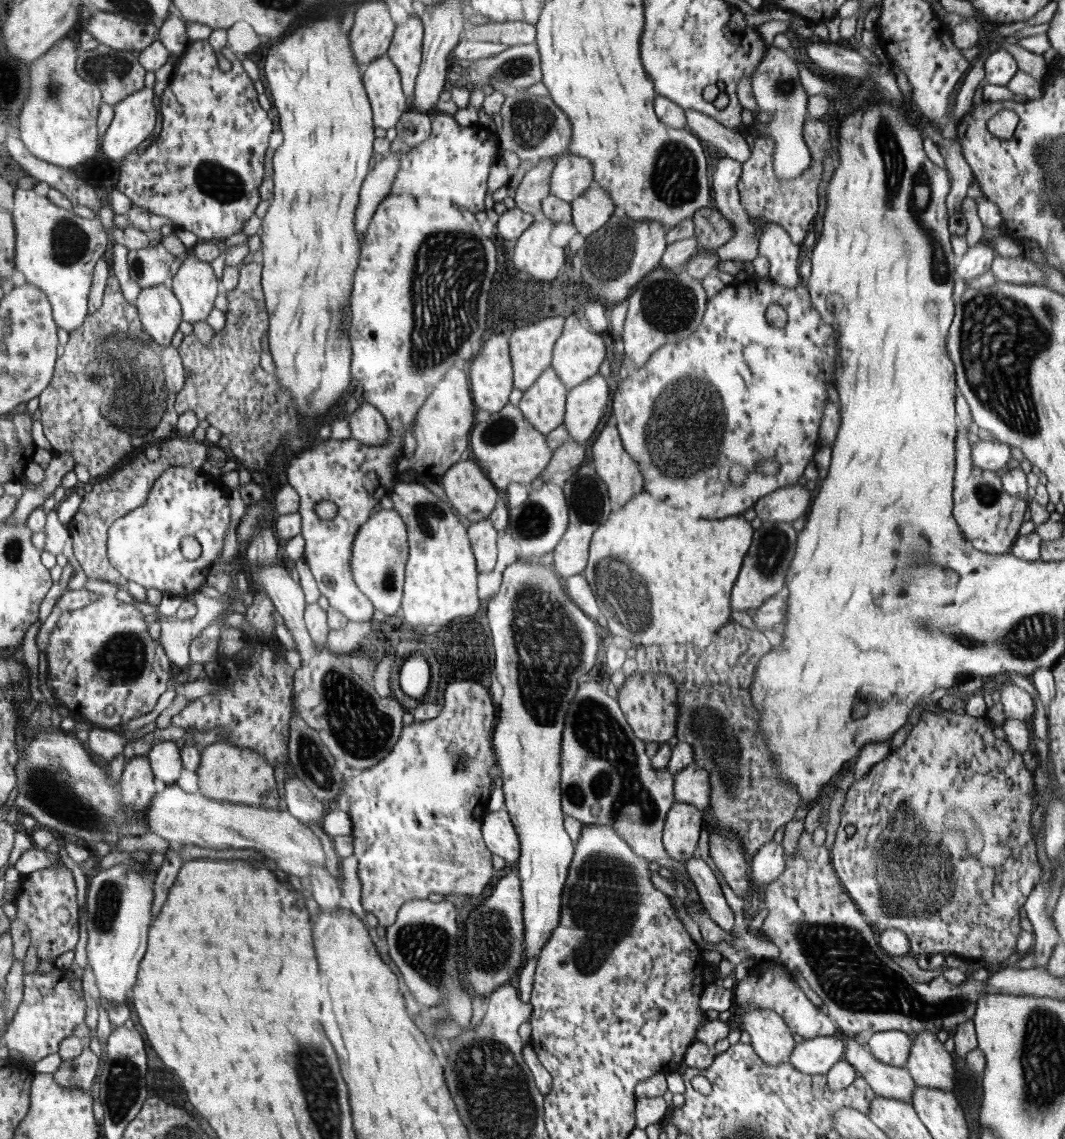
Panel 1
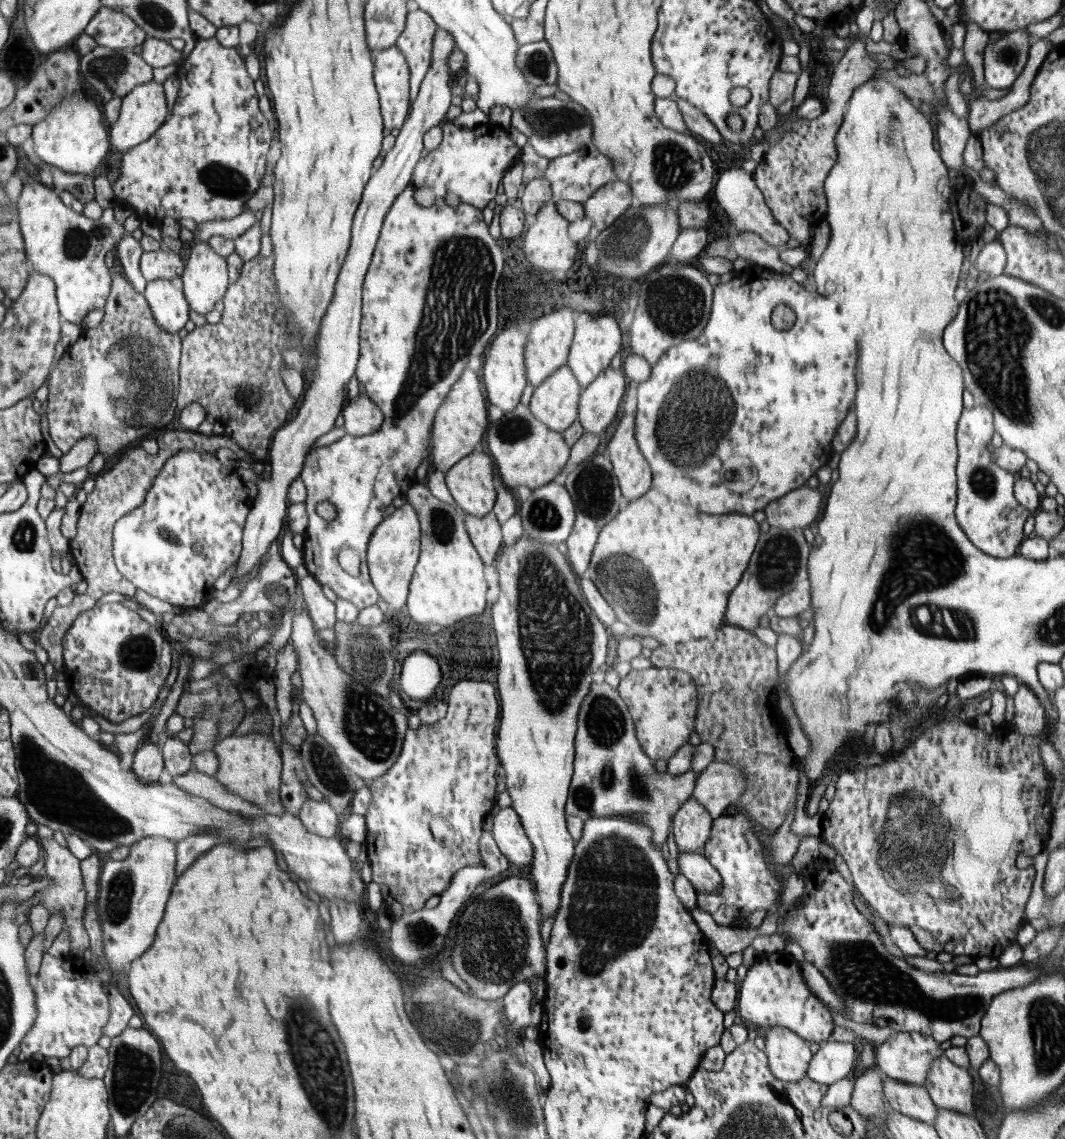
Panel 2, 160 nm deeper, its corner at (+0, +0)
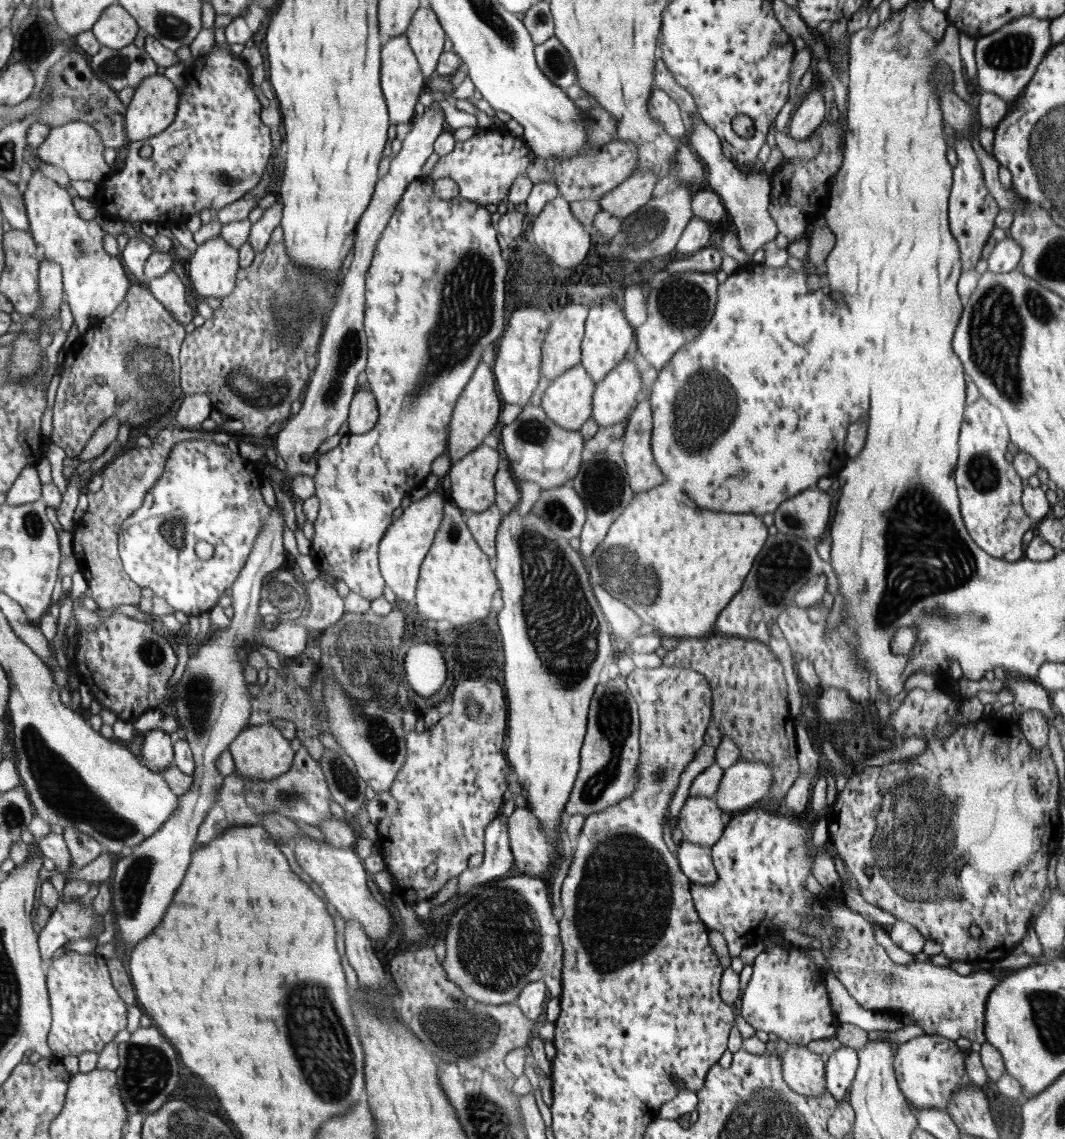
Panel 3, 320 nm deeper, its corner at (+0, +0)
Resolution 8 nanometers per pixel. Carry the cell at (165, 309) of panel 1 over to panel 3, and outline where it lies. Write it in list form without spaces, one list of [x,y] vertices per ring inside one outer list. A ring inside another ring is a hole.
[[[173,269],[158,278],[148,280],[148,290],[182,325],[192,323],[194,309],[184,302],[184,284],[180,277],[182,270]]]

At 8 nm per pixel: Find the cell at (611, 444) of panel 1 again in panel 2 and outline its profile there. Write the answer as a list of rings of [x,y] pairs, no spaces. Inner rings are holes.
[[[637,387],[636,392],[632,392],[632,396],[628,396],[628,400],[624,400],[624,415],[606,448],[626,502],[639,499],[654,486],[654,473],[651,471],[651,465],[648,464],[647,457],[640,451],[639,442],[636,441],[635,436],[638,396],[639,388]]]

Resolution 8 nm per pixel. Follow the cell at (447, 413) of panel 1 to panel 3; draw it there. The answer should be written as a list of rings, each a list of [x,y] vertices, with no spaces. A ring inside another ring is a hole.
[[[480,364],[479,368],[476,368],[475,375],[471,377],[470,383],[464,387],[463,394],[459,396],[451,418],[449,427],[451,443],[448,444],[448,457],[452,463],[475,451],[476,446],[480,447],[482,440],[498,424],[500,408],[502,404],[500,404],[499,392],[496,392],[495,374],[492,374],[488,364]]]

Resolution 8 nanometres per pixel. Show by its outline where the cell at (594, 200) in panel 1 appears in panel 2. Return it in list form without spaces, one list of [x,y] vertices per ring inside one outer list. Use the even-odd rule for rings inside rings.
[[[614,179],[601,186],[586,202],[582,202],[586,212],[585,217],[594,221],[594,226],[600,230],[608,228],[629,207],[635,204],[631,184]]]

